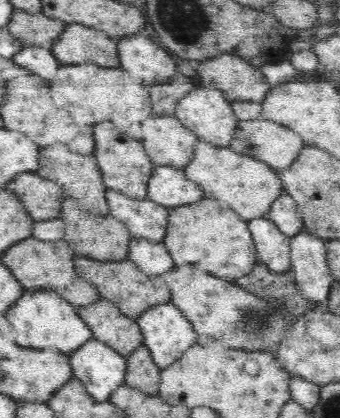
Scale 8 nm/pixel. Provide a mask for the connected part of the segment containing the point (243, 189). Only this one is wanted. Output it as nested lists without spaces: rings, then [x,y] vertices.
[[[199,140],[195,144],[193,159],[182,169],[188,180],[202,187],[206,198],[216,199],[224,206],[231,207],[246,221],[264,217],[284,190],[279,173],[266,163],[234,152],[229,146],[218,147],[206,141]]]

